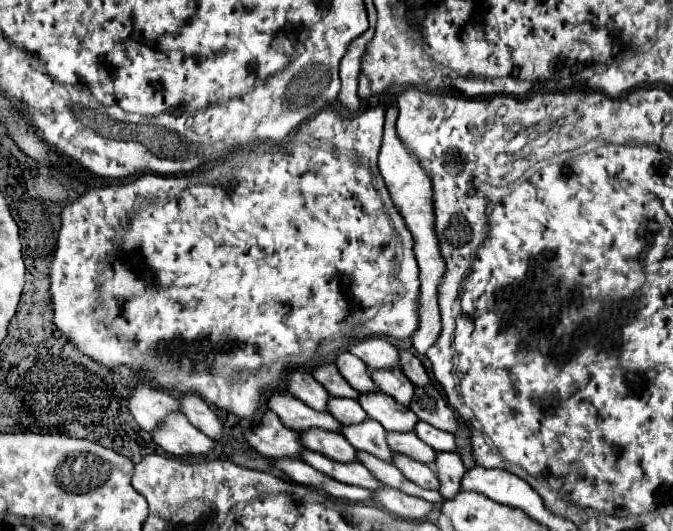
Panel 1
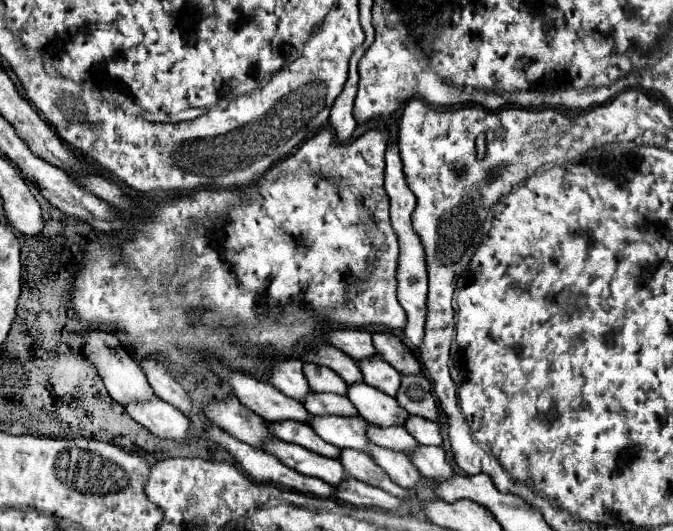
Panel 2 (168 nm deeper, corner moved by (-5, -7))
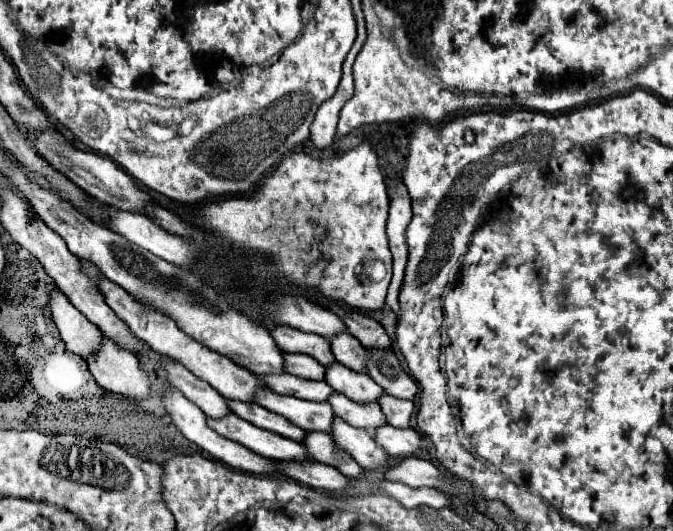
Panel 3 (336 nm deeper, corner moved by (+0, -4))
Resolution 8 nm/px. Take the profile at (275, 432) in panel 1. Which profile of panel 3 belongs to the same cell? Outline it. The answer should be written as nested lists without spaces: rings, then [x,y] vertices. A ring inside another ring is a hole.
[[[167,360],[165,362],[165,370],[169,374],[169,382],[193,404],[197,404],[209,418],[221,420],[225,416],[231,414],[231,408],[227,406],[225,398],[205,380],[197,378],[195,374],[191,374],[185,366],[181,366],[179,362]]]

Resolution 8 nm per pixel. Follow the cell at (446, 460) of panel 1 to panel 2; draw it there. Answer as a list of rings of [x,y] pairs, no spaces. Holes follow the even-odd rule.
[[[418,445],[416,451],[412,451],[410,459],[412,459],[412,463],[416,463],[416,469],[426,479],[444,481],[444,479],[450,479],[454,475],[452,465],[446,461],[446,453],[442,447]]]

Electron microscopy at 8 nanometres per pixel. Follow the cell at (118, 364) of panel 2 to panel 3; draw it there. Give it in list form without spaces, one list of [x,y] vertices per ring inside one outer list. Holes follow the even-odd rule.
[[[59,290],[51,292],[49,306],[69,352],[81,356],[83,360],[89,360],[101,350],[103,334],[67,300],[67,296],[63,296]]]

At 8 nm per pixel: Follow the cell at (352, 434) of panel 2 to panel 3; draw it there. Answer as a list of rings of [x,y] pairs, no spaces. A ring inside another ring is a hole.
[[[259,392],[257,404],[285,416],[289,422],[307,432],[331,432],[333,428],[335,412],[329,404],[299,400],[293,396],[279,396],[275,392]]]

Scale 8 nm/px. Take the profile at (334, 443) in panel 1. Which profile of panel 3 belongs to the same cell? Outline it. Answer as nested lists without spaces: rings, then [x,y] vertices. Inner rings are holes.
[[[227,400],[227,404],[243,420],[247,420],[247,422],[263,428],[263,430],[271,430],[271,432],[275,432],[279,436],[285,436],[285,438],[291,438],[295,442],[301,442],[307,436],[307,432],[303,428],[291,424],[281,414],[269,412],[267,408],[263,408],[259,404],[243,404],[243,402],[235,402],[235,400]]]

